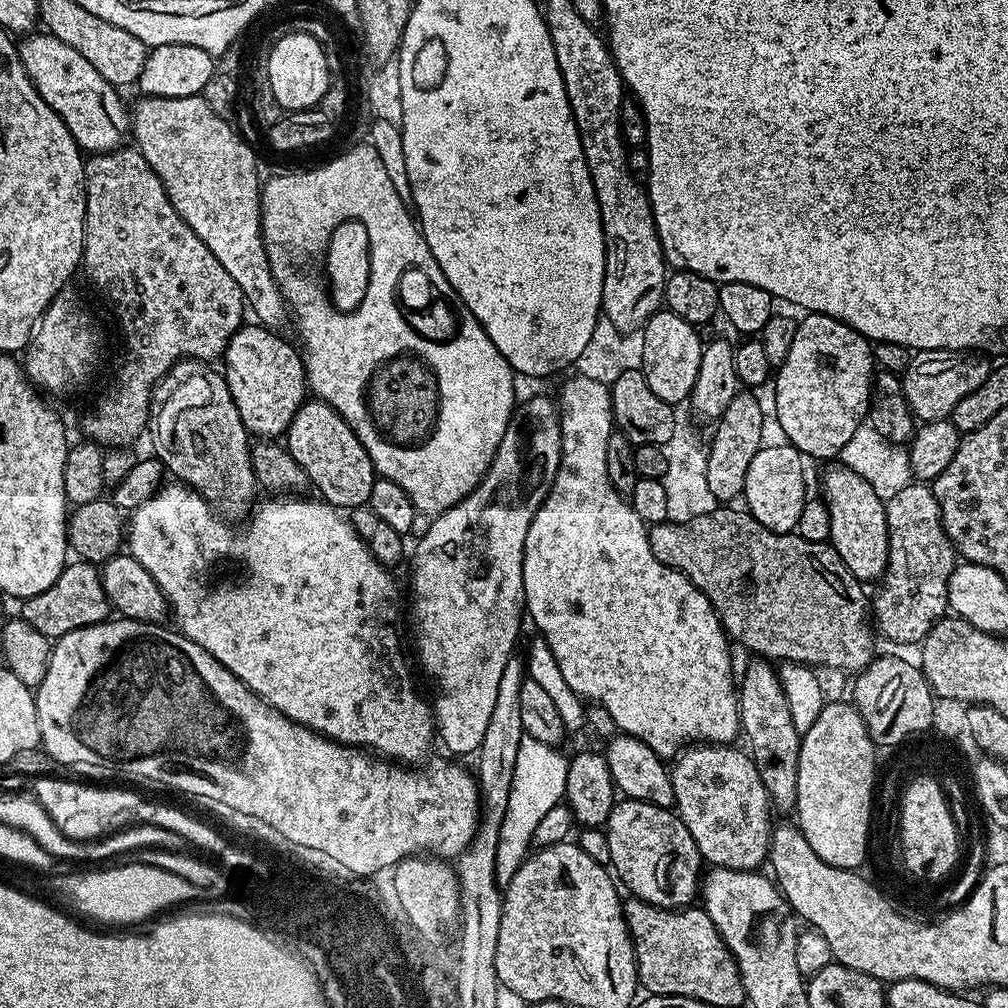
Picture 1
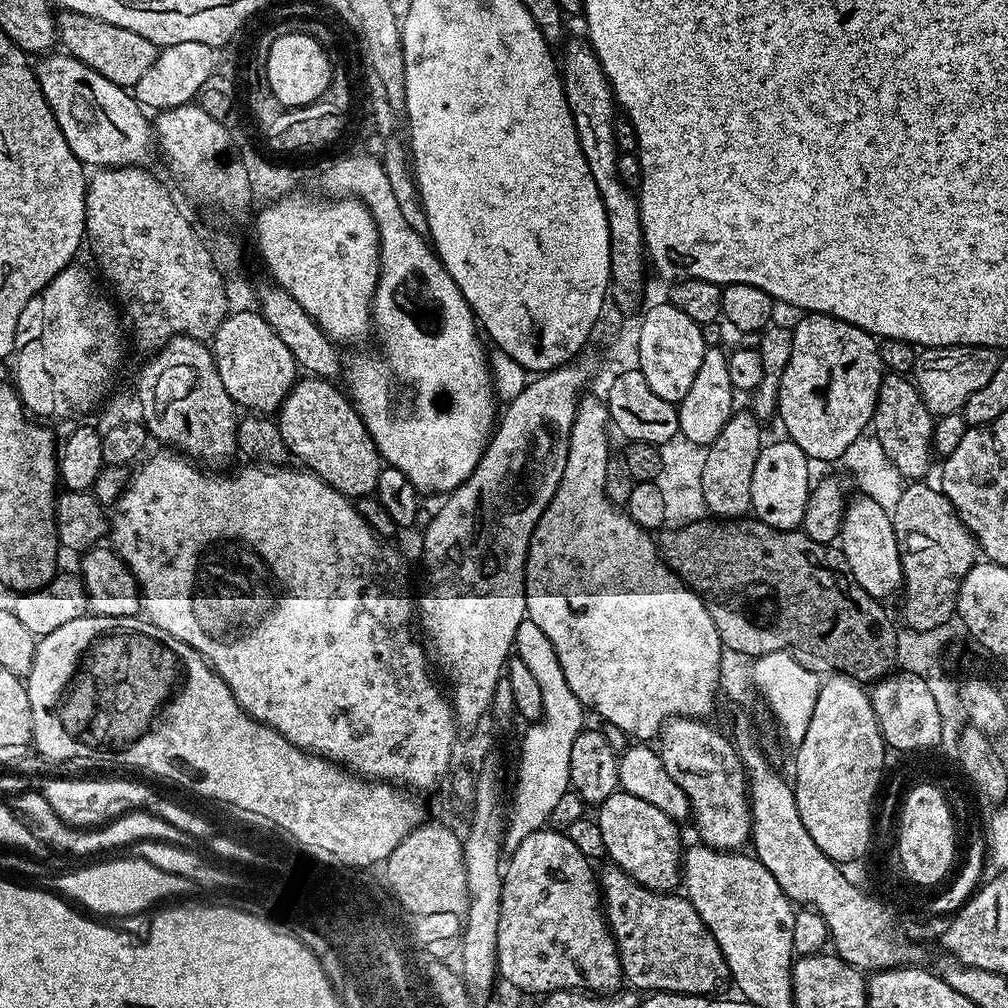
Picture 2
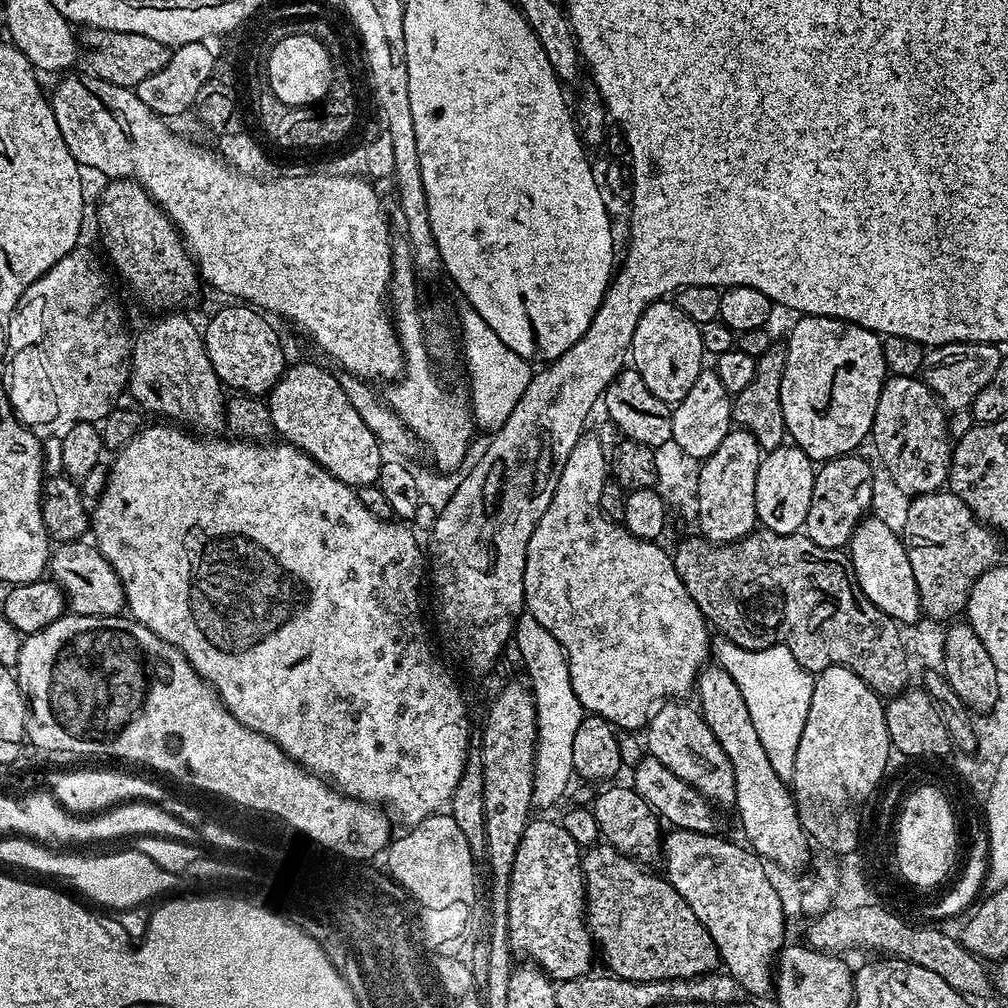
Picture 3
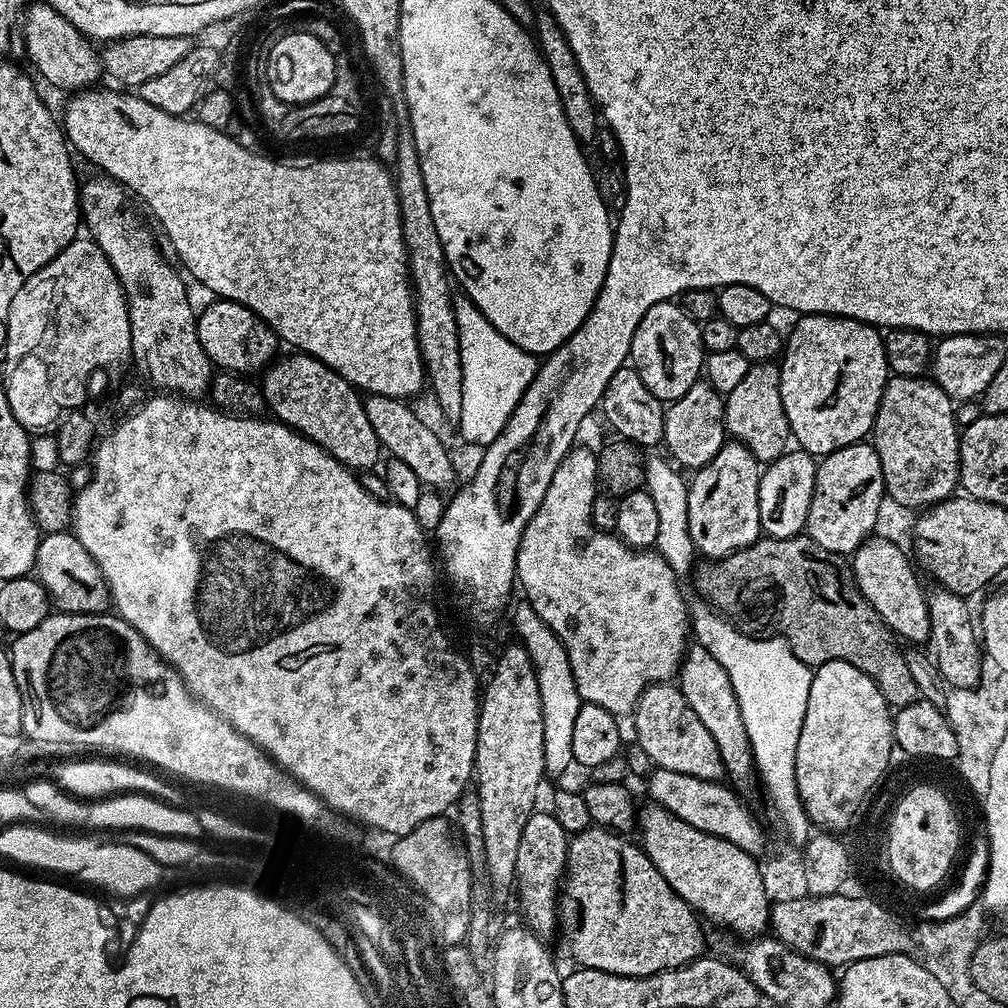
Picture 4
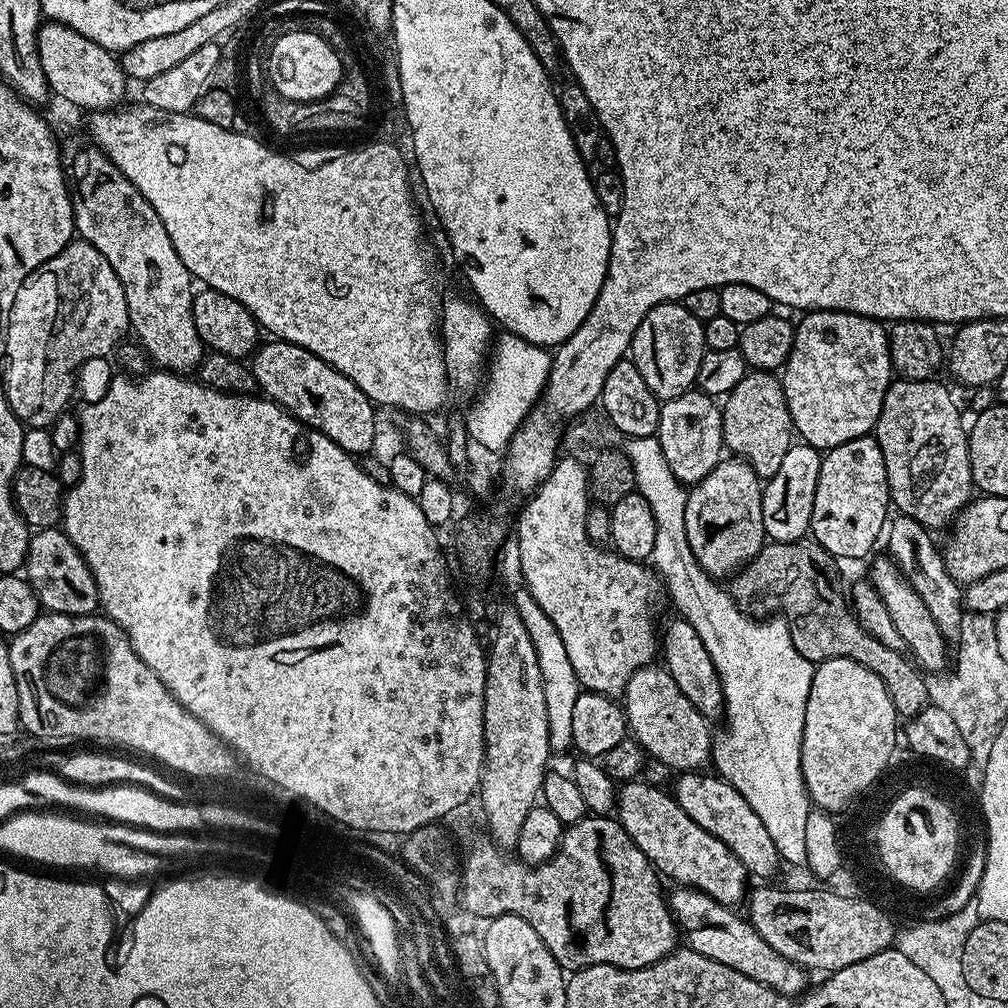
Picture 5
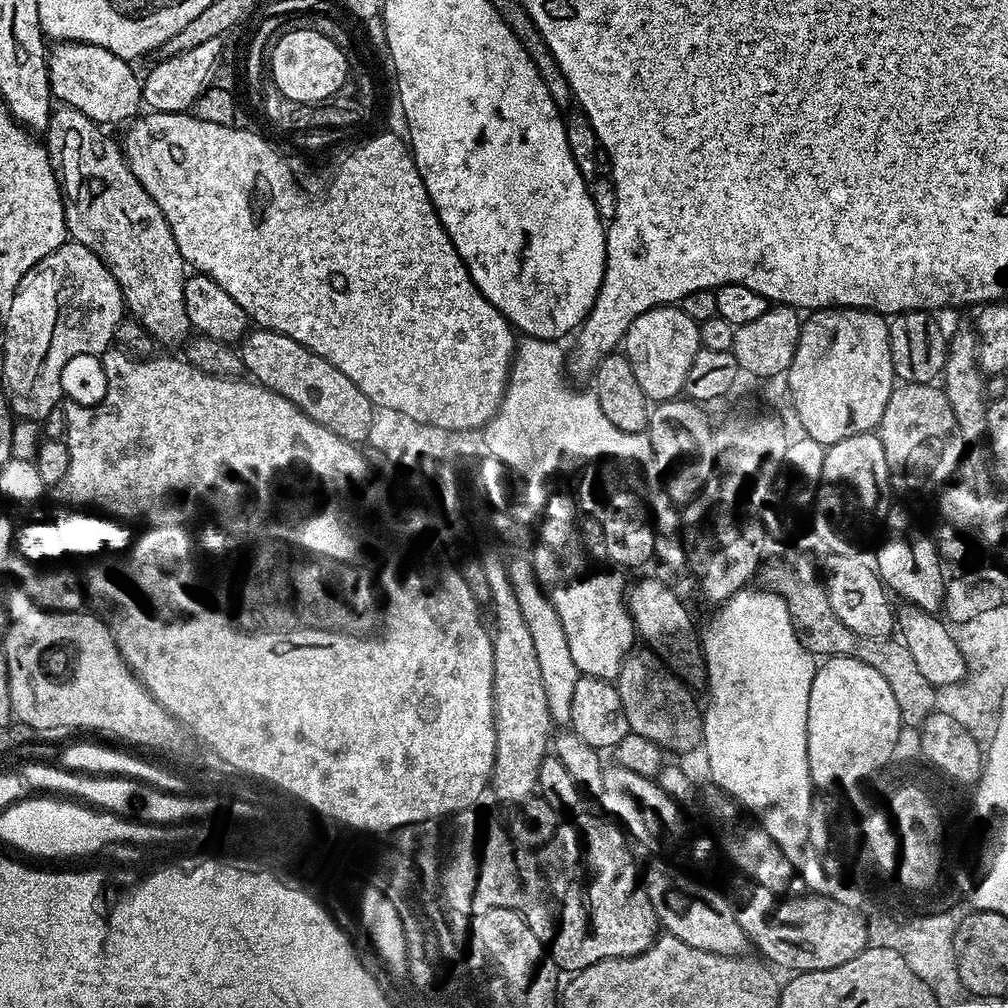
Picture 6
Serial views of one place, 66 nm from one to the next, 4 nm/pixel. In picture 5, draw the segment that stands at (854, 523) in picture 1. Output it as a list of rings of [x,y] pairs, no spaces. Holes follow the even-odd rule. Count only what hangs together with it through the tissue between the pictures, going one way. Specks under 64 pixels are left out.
[[[881,554],[880,557],[878,556],[871,561],[873,564],[870,583],[874,591],[881,596],[882,602],[885,603],[894,628],[902,636],[903,641],[906,642],[911,659],[925,673],[943,673],[949,667],[949,641],[940,633],[935,620],[930,616],[929,610],[926,610],[926,602],[922,602],[922,598],[912,589],[907,578],[900,573],[896,563],[887,555]]]

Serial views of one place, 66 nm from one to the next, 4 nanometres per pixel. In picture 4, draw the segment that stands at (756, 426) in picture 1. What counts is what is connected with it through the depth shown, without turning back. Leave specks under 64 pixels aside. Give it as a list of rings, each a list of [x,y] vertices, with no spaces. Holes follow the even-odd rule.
[[[729,439],[710,458],[706,466],[695,469],[693,479],[688,485],[688,529],[692,539],[693,549],[700,552],[701,557],[708,560],[720,560],[724,556],[734,554],[743,548],[749,548],[755,540],[761,539],[760,511],[758,510],[758,486],[760,485],[761,461],[754,458],[754,454],[744,444]]]

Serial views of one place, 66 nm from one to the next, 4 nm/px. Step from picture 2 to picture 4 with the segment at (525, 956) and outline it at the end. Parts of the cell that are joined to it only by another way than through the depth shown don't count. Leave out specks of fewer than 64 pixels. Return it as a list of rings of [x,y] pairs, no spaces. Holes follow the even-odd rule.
[[[548,810],[533,812],[523,827],[514,888],[517,893],[520,891],[520,912],[525,920],[523,923],[540,938],[547,938],[558,928],[558,893],[562,887],[564,870],[568,867],[569,839],[569,833],[558,826],[558,818],[554,818]]]

